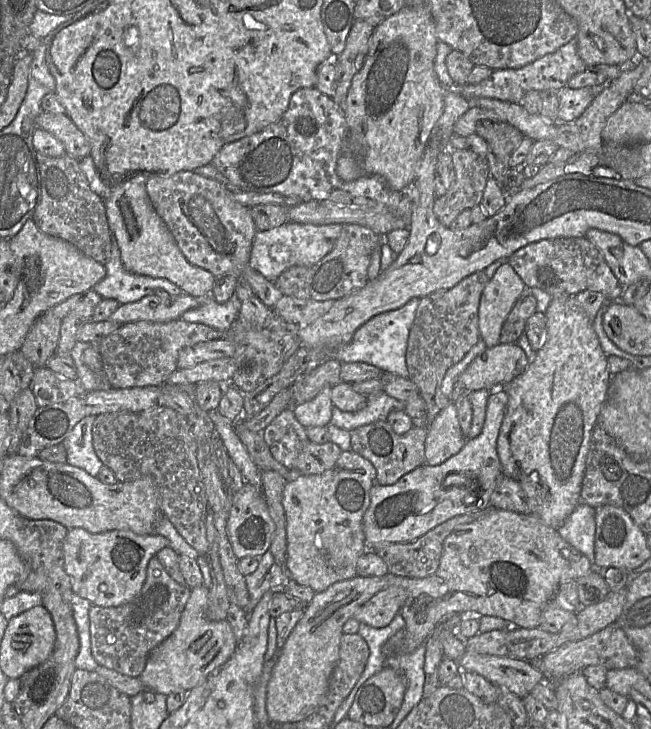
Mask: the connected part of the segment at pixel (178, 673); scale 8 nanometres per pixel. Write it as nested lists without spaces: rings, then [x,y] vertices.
[[[204,585],[191,589],[177,628],[150,652],[139,677],[147,689],[167,696],[180,690],[190,691],[224,664],[235,651],[237,640],[228,621],[214,622],[205,618],[208,592],[209,587]]]

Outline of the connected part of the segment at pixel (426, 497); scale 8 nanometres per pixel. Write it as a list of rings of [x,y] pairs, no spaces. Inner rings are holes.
[[[505,389],[490,392],[482,431],[473,439],[468,439],[460,452],[436,466],[425,463],[402,476],[393,485],[383,486],[376,482],[373,484],[370,490],[370,505],[362,518],[367,551],[389,543],[414,541],[455,516],[491,508],[490,496],[497,478],[503,474],[497,440],[509,396]],[[449,474],[464,475],[468,482],[446,487],[444,481]]]

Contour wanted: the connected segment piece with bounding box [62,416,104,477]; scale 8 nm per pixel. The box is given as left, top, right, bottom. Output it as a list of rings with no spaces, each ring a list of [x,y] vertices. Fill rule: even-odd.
[[[87,416],[80,420],[62,443],[67,453],[67,464],[97,477],[104,465],[93,448],[92,426],[95,419],[95,416]]]

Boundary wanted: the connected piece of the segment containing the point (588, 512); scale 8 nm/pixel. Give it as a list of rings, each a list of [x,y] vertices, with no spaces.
[[[580,503],[564,524],[558,529],[562,538],[595,562],[595,510],[596,508]]]

